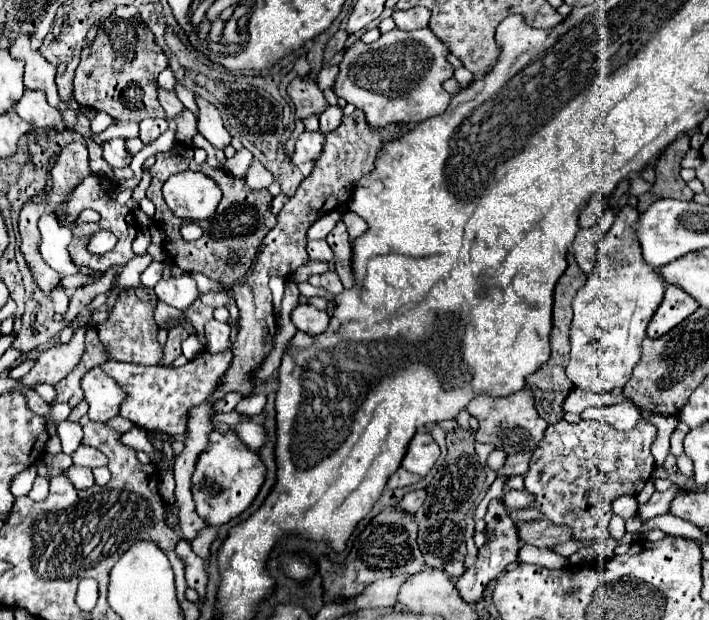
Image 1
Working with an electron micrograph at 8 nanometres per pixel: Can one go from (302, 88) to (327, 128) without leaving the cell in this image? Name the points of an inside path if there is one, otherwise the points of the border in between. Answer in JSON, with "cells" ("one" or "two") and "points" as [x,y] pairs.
{"cells":"two","points":[[318,115],[323,114],[323,112],[325,112],[325,110],[327,110],[327,108],[330,105]]}

